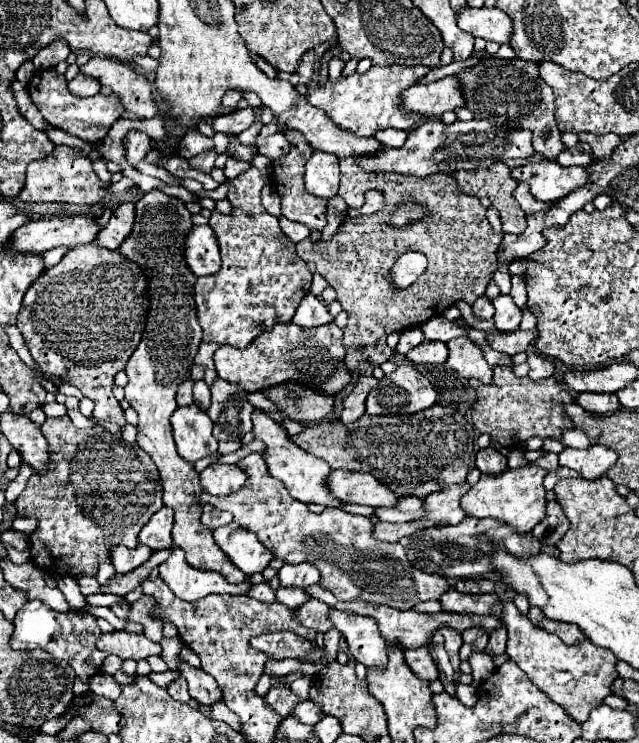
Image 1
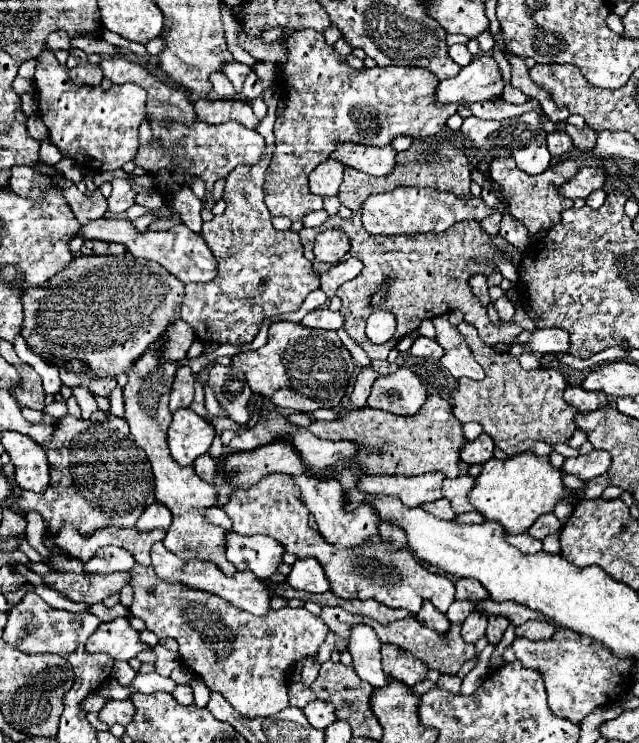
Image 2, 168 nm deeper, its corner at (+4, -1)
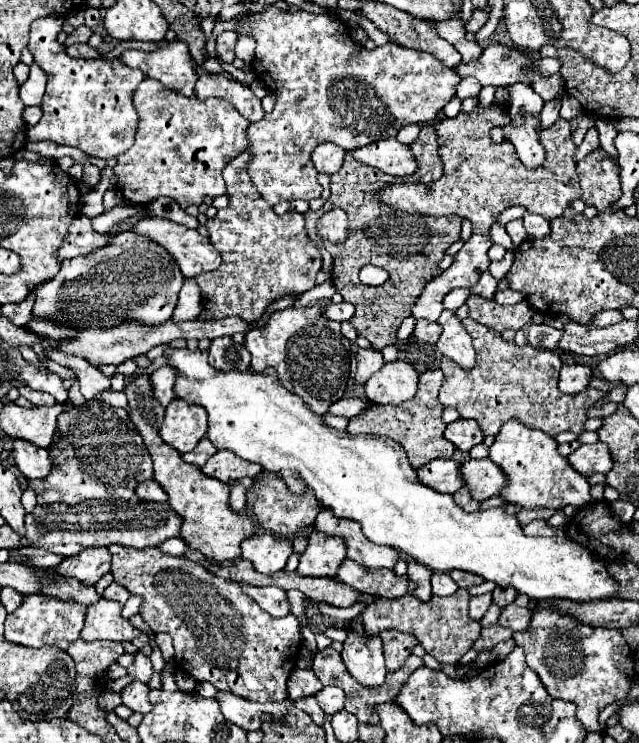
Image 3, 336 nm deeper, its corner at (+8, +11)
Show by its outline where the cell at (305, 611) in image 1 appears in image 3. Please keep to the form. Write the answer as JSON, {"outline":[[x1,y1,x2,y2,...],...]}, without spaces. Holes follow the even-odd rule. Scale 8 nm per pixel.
{"outline":[[459,588,455,594,439,598,433,596,431,602,419,602,415,596,407,594,401,598,379,598,375,604,367,604,365,610,359,614,365,634,381,634,383,630,399,630,413,634,419,644,425,648,427,654,431,654,437,662,445,664,457,664,459,658,473,646,473,642,479,638,481,626,479,622,469,618,467,612,469,594,467,590]]}

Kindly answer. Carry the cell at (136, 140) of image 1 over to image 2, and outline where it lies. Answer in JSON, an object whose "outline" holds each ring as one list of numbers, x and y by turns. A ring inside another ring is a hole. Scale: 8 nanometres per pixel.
{"outline":[[43,46,43,52,37,58,35,88,39,96,41,120,49,128,49,142,57,146,65,158,71,158,81,168,91,170,117,170,135,158,139,148,139,126,145,120,145,102,147,102,147,92,141,86,131,82,123,86,111,86,109,90,103,90,101,86,77,86,69,78,69,68,59,64,53,50]]}

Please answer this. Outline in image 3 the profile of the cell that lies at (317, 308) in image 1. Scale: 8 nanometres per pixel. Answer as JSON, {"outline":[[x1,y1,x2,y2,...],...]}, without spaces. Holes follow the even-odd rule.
{"outline":[[341,302,341,304,329,304,329,306,325,306,325,312,323,312,323,314,325,314,327,318,331,318,331,320,345,322,345,320,349,320,349,318,353,316,353,312,355,312,353,304]]}

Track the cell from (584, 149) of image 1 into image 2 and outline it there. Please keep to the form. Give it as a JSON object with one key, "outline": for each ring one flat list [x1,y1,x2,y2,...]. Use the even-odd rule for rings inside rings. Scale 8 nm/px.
{"outline":[[557,128,555,132,547,134,547,146,553,156,565,156,573,150,573,142,563,128]]}

